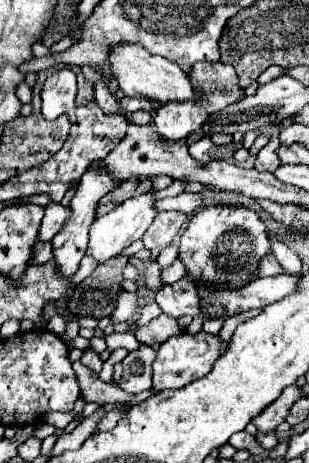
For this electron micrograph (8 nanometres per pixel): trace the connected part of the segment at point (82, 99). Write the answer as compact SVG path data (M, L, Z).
M67 64L67 68L71 68L75 74L77 74L77 82L79 82L79 92L77 92L77 106L85 106L93 100L93 84L81 74L81 68L79 66L73 66L73 64Z

